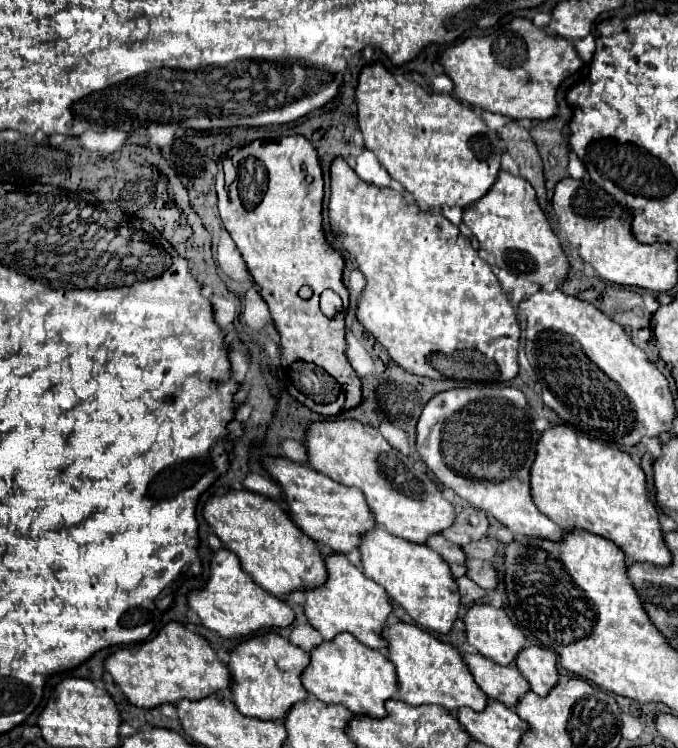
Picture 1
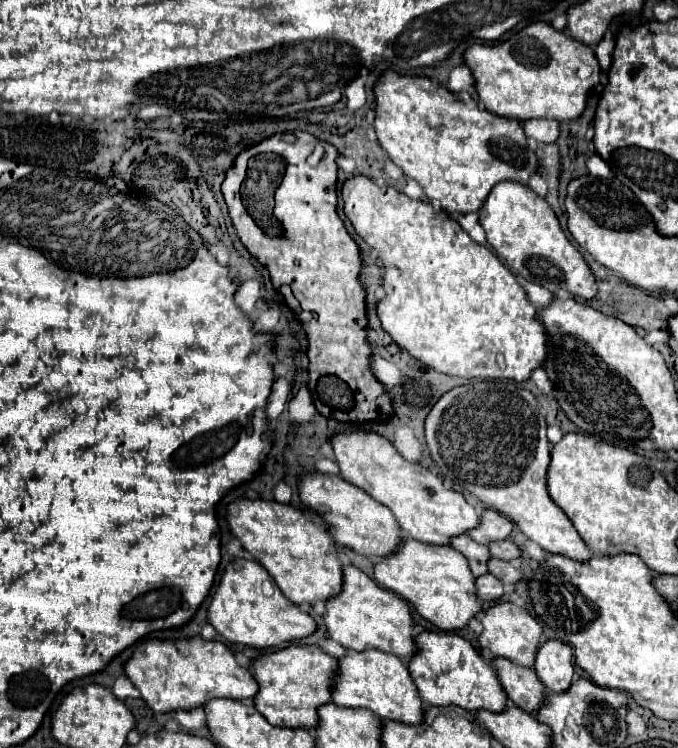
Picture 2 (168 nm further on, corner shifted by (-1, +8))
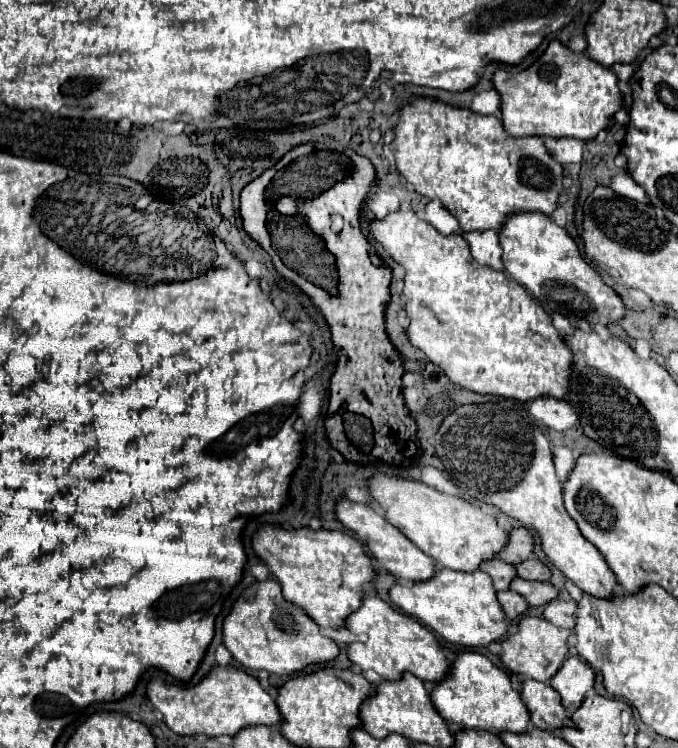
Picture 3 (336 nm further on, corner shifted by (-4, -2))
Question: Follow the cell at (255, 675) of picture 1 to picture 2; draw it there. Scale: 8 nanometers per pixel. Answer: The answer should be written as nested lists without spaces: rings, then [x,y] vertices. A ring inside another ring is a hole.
[[[291,644],[255,658],[251,666],[253,678],[259,684],[259,692],[253,696],[255,708],[273,726],[313,728],[317,722],[317,704],[331,702],[331,676],[335,670],[335,658],[325,654],[319,646]]]

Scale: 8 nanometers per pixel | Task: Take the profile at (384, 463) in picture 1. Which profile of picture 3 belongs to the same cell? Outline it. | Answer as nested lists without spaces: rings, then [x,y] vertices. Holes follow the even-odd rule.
[[[376,474],[368,486],[372,498],[384,508],[386,520],[424,554],[432,556],[440,568],[474,572],[484,560],[496,558],[508,542],[508,530],[500,528],[494,516],[486,516],[480,506],[468,500],[442,494],[422,482],[384,474]]]

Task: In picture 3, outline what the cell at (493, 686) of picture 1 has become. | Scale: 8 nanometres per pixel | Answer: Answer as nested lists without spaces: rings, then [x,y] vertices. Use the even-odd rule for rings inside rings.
[[[526,680],[522,686],[522,698],[530,710],[532,724],[540,730],[558,730],[564,726],[574,726],[572,718],[560,702],[560,694],[542,682]]]

